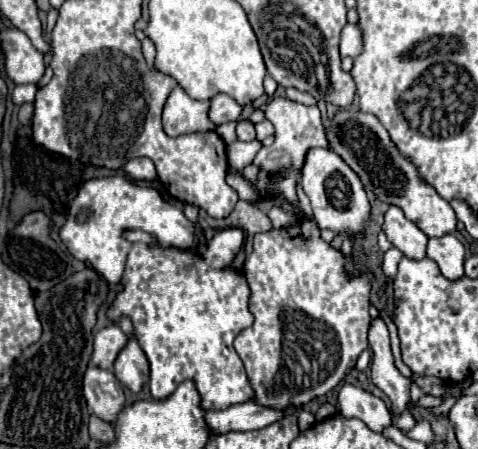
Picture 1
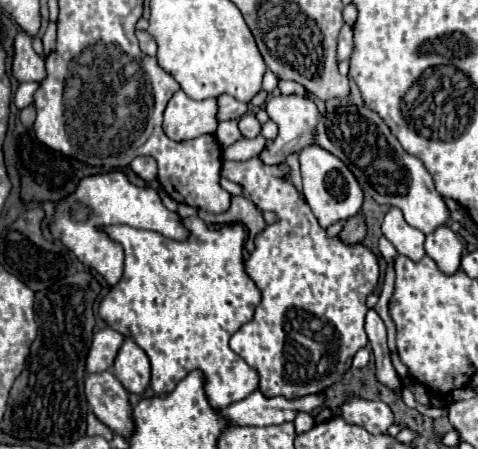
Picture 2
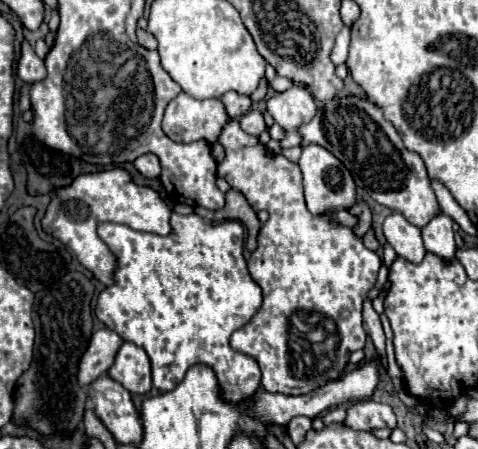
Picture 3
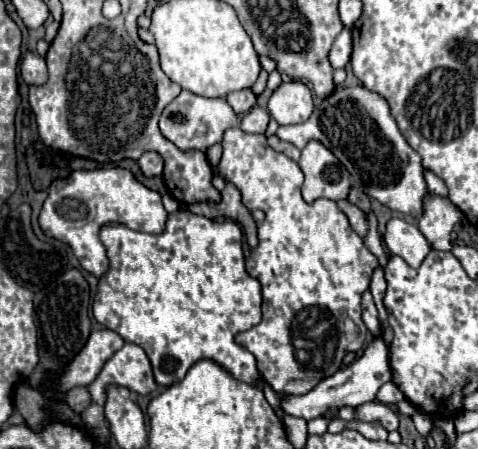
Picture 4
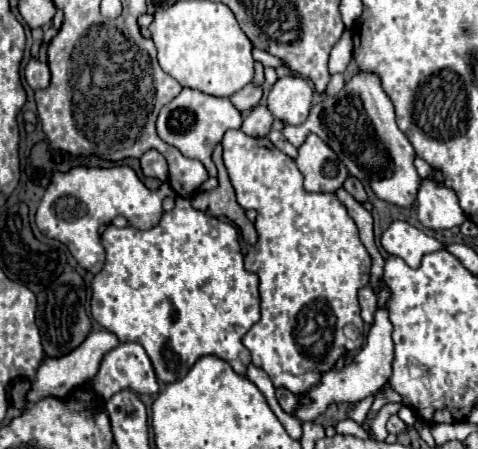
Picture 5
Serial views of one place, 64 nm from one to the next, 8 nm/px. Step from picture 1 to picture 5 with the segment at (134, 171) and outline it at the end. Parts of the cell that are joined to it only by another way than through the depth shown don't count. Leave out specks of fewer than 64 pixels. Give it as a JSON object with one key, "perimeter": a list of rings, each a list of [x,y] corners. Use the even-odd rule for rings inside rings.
{"perimeter":[[[148,150],[140,158],[140,166],[142,166],[144,176],[152,176],[152,178],[158,178],[158,180],[166,180],[168,178],[166,158],[160,152],[156,152],[156,150]]]}

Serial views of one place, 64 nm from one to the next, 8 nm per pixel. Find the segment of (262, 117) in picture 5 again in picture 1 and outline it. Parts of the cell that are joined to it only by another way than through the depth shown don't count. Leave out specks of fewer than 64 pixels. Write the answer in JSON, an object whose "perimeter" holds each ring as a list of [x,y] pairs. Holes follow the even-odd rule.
{"perimeter":[[[240,120],[238,126],[236,126],[236,136],[238,140],[244,140],[244,142],[250,142],[256,138],[256,132],[254,132],[254,124],[246,122],[246,120]]]}

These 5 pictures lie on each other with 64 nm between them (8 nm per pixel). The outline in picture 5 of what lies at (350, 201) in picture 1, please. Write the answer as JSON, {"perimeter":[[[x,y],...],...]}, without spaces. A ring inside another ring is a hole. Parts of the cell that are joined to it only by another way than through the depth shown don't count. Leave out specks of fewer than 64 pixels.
{"perimeter":[[[310,134],[298,150],[298,170],[304,174],[306,192],[336,194],[348,178],[346,166],[338,160],[334,150],[316,134]]]}

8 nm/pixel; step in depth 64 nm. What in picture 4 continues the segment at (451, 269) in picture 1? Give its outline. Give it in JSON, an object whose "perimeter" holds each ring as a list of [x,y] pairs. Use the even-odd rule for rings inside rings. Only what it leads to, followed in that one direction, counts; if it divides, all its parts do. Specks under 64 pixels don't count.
{"perimeter":[[[430,194],[424,202],[424,214],[418,220],[418,228],[434,250],[450,252],[452,250],[450,234],[454,224],[458,224],[460,220],[462,214],[448,198],[438,198]]]}

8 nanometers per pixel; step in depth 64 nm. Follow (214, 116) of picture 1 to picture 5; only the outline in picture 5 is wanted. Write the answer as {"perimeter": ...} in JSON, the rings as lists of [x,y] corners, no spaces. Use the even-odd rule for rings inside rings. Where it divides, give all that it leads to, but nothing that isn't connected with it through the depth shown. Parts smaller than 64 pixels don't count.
{"perimeter":[[[246,84],[242,90],[238,90],[236,94],[230,96],[230,102],[240,110],[240,112],[248,112],[252,110],[262,98],[262,88],[256,88],[254,84]]]}

